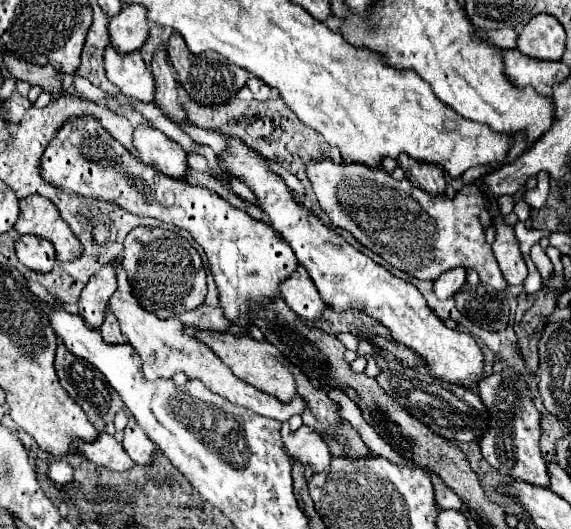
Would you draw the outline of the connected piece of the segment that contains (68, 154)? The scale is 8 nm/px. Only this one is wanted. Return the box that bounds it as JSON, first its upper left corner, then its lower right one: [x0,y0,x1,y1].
[42,117,298,333]

